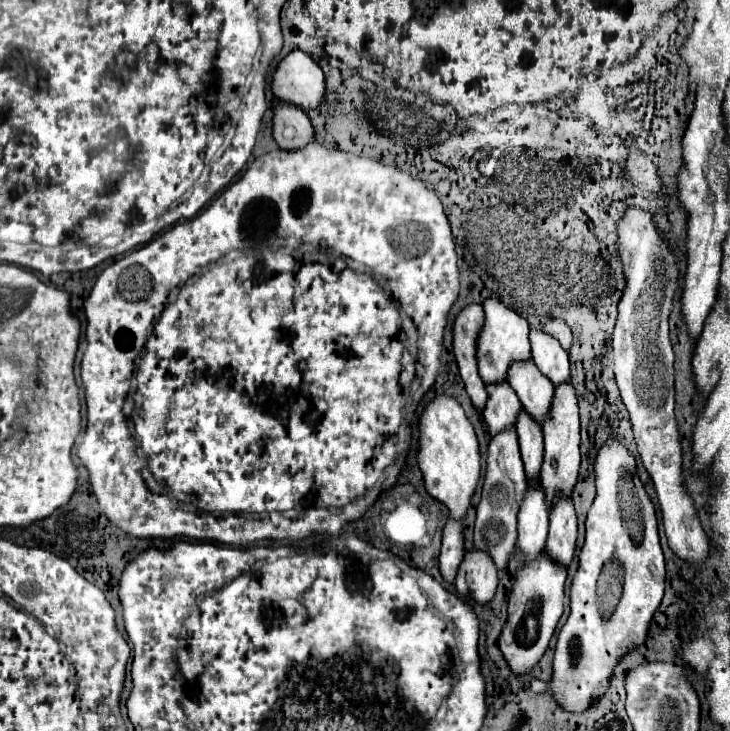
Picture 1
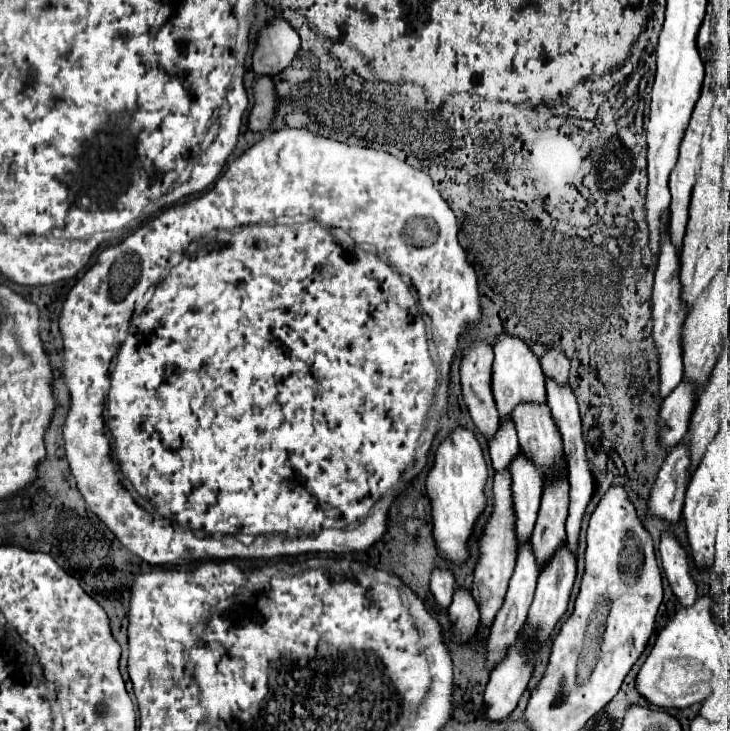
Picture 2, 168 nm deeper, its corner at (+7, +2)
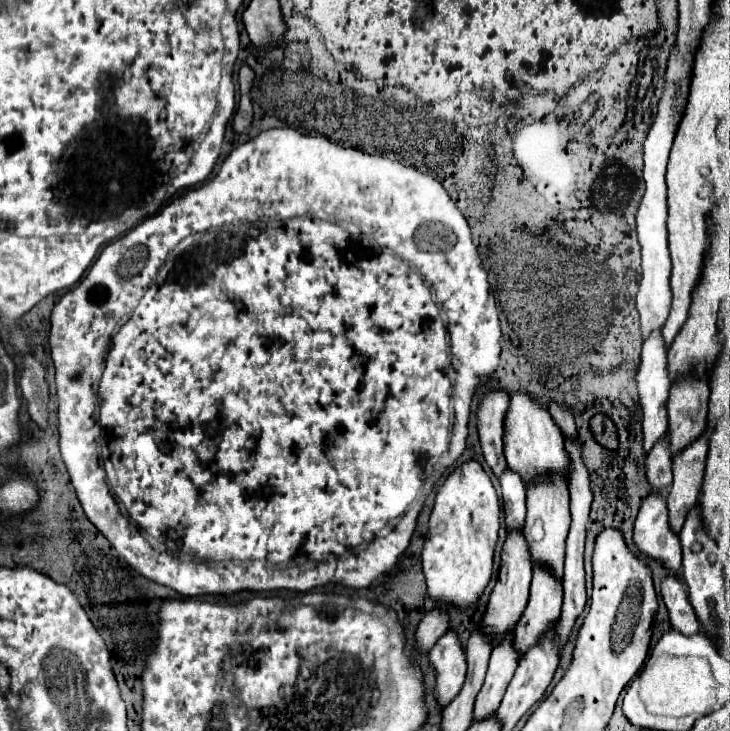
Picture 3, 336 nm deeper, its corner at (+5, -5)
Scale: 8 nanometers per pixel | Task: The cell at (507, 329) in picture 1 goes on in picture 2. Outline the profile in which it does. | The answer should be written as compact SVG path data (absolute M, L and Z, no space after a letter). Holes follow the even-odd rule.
M511 333L497 335L493 353L495 359L493 359L491 385L493 385L493 397L497 403L497 411L501 413L501 419L511 417L513 407L521 401L545 401L545 375L541 371L537 355L529 349L529 345L525 345L521 337Z

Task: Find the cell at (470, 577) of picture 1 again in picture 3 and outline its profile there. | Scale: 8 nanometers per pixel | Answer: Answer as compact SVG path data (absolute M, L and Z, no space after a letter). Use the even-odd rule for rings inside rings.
M449 630L439 638L429 652L429 664L435 670L435 698L443 710L461 692L467 672L467 658L455 630Z

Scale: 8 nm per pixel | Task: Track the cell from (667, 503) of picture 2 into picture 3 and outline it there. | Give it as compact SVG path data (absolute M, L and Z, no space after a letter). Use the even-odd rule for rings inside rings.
M649 496L635 520L633 542L641 554L659 560L671 574L681 568L681 542L671 528L667 528L665 496Z

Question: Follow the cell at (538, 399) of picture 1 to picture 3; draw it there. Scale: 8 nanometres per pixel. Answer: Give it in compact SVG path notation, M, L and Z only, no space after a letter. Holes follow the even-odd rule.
M549 480L549 484L535 484L535 488L527 488L527 518L525 518L525 540L529 544L531 552L531 564L533 566L545 566L555 578L563 578L563 560L565 560L565 538L569 532L571 514L569 514L569 490L567 484L559 484L559 480Z

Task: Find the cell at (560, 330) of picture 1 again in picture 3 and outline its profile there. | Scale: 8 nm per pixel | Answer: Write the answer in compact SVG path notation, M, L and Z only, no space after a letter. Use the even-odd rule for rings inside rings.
M551 404L549 406L549 412L555 420L555 424L559 426L559 430L567 436L567 438L577 438L577 430L575 430L575 422L573 422L573 414L567 412L565 408L561 408L559 404Z

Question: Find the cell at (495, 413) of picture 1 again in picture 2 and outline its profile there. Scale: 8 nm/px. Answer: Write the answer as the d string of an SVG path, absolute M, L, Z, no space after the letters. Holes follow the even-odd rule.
M503 419L499 423L493 439L489 439L489 453L495 469L505 469L511 463L511 459L519 453L517 431L511 419Z

